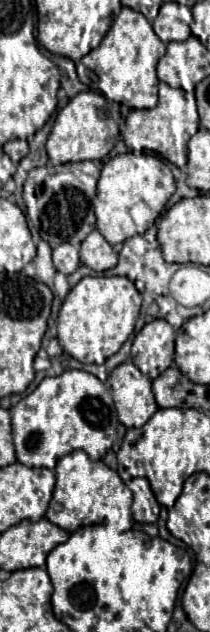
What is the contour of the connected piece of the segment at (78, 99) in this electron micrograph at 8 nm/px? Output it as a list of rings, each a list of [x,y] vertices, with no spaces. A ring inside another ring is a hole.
[[[81,92],[59,110],[55,126],[47,140],[49,164],[83,162],[83,160],[105,160],[119,138],[118,117],[120,112],[107,112],[107,98],[99,92]]]

